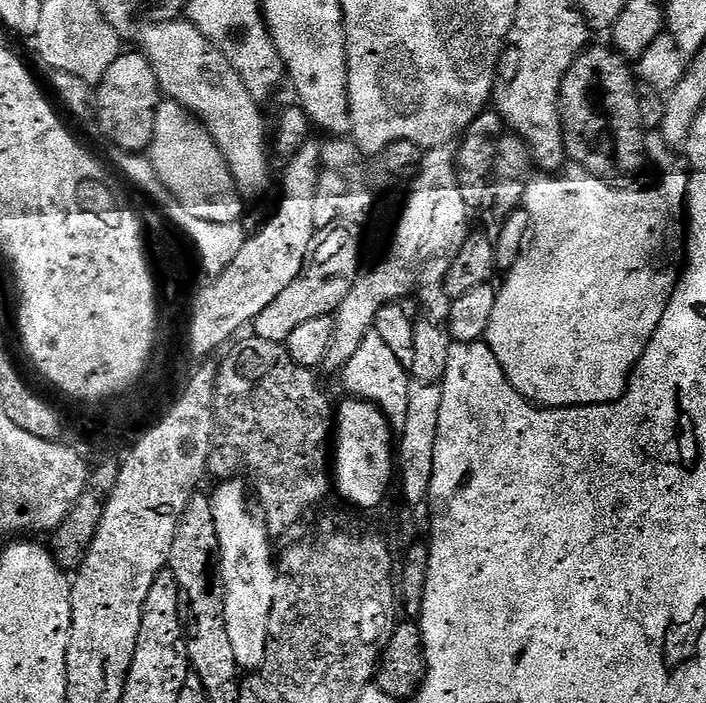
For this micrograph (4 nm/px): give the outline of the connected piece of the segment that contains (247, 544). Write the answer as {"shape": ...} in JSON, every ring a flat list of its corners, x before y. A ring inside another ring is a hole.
{"shape":[[228,478,217,486,213,492,210,492,212,501,212,509,214,510,214,526,218,530,218,542,220,543,220,573,222,574,222,582,224,583,224,617,226,618,226,635,230,638,230,643,234,646,234,658,238,662,241,670,258,670,264,664,266,658,266,650,268,649,268,627,270,626,270,610,274,606,274,586,276,585,277,565,274,563,274,552,272,556,273,537,268,531,267,523,259,515,252,513,252,508,248,505,249,489,246,487,245,481,240,478]]}

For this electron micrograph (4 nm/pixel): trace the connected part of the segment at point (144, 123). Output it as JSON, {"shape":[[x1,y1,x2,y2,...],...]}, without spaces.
{"shape":[[121,51,119,58,106,70,104,77,100,79,100,83,94,92,96,118,99,118,103,132,118,147,122,148,121,151,128,154,140,154,151,147,156,108,162,103,162,93,150,62,145,58,143,51,135,51]]}

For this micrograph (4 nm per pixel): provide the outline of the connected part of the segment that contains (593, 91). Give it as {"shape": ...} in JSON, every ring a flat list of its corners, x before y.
{"shape":[[575,60,564,76,560,87,560,130,562,148,573,160,577,169,595,176,598,172,610,172,614,178,624,173,620,146,613,127,614,116,609,111,608,96,603,76,592,66,582,68]]}

